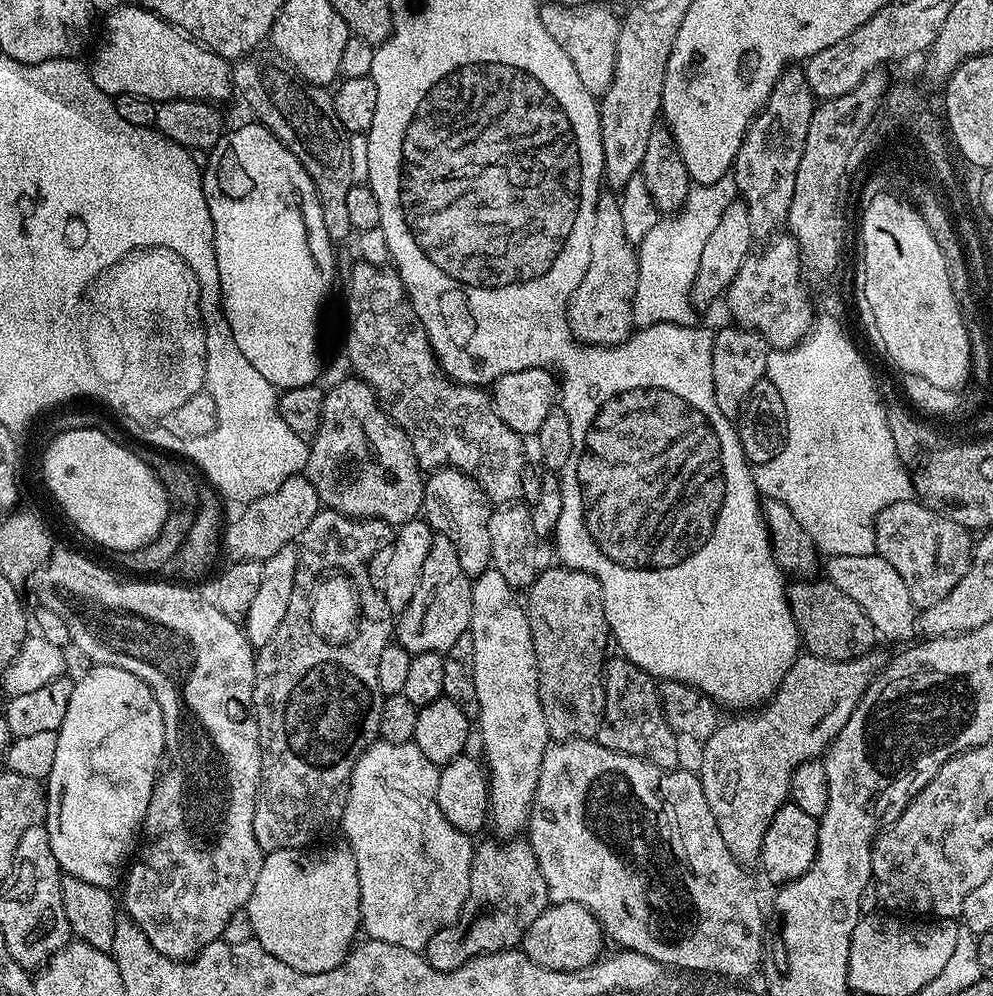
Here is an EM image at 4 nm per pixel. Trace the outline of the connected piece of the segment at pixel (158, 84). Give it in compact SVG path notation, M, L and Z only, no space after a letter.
M135 4L121 5L107 15L106 32L100 48L90 64L92 81L100 90L110 97L121 96L122 93L138 94L139 97L150 98L158 104L167 100L203 100L214 104L233 95L231 65L229 61L214 54L199 41L173 27L167 20L161 19L155 12L140 8Z

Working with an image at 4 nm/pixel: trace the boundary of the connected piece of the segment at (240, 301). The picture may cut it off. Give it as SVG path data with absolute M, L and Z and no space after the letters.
M259 122L244 124L233 132L225 131L220 141L207 153L208 165L203 165L204 197L210 210L210 218L214 222L214 254L218 258L218 278L222 282L222 302L226 318L230 322L230 330L234 330L234 342L238 342L238 350L246 354L246 359L266 382L270 382L278 390L297 388L307 384L315 384L320 376L320 307L332 288L332 279L336 276L336 256L332 253L334 242L326 234L326 222L322 222L322 206L320 196L316 193L316 184L306 174L302 162L290 154L290 150L277 138L271 130Z

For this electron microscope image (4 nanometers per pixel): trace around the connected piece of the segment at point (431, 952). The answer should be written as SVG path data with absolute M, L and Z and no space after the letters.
M524 838L500 843L504 844L484 844L481 848L479 845L473 851L466 919L453 928L438 930L422 953L434 970L449 972L485 952L515 949L530 930L534 918L548 907L546 878L542 876L538 858L534 858L532 845Z

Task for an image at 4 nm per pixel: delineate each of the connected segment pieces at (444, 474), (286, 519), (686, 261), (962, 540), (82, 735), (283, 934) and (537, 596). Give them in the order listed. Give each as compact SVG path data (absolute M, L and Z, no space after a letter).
M437 468L425 479L423 519L428 521L433 533L450 538L458 553L458 562L470 578L482 575L492 563L490 518L493 511L488 495L481 490L477 480L457 468Z
M307 475L291 476L278 490L253 500L243 509L244 512L232 525L222 532L222 548L228 551L228 560L259 560L261 562L274 558L278 550L289 547L299 541L300 536L310 526L310 522L322 511L322 505L314 486Z
M731 175L721 178L714 187L697 187L689 191L679 212L657 219L650 234L642 238L638 245L638 290L632 303L632 323L637 329L651 324L692 326L697 323L698 312L692 303L692 287L694 276L698 274L698 262L702 259L702 250L714 226L718 226L722 218L722 210L726 210L729 200L736 195L736 182Z
M916 498L894 502L876 516L876 552L886 558L886 562L898 570L898 574L902 574L902 582L906 582L906 590L910 590L910 598L920 610L934 606L934 602L942 602L942 598L946 598L946 594L950 594L950 590L962 582L962 574L966 574L972 565L973 547L974 536L971 531L950 517L930 510Z
M109 664L92 666L89 669L89 672L81 680L77 679L73 683L70 706L66 706L66 718L62 718L62 726L58 732L58 751L54 754L54 766L50 770L46 781L46 795L48 798L46 827L50 834L50 850L54 850L54 858L58 862L61 873L74 878L82 878L82 882L90 882L90 886L102 886L111 889L113 887L112 883L116 879L118 879L117 881L121 879L122 873L125 871L126 865L137 847L138 837L144 827L144 815L150 806L152 791L156 785L158 773L161 771L162 761L166 756L164 723L162 722L162 710L150 690L150 686L146 686L146 682L142 682L142 678Z
M339 843L329 848L287 848L267 853L261 859L258 882L254 882L254 894L250 894L246 905L255 943L274 954L274 958L286 962L286 966L294 966L294 970L306 974L322 974L326 970L334 970L334 966L348 957L357 939L356 931L359 933L362 928L358 866L347 843Z
M555 567L548 568L545 572L543 569L526 590L526 611L540 671L540 705L546 718L548 735L553 741L591 740L600 729L604 713L604 666L609 655L608 644L610 648L604 591L598 578L590 572L577 568Z

